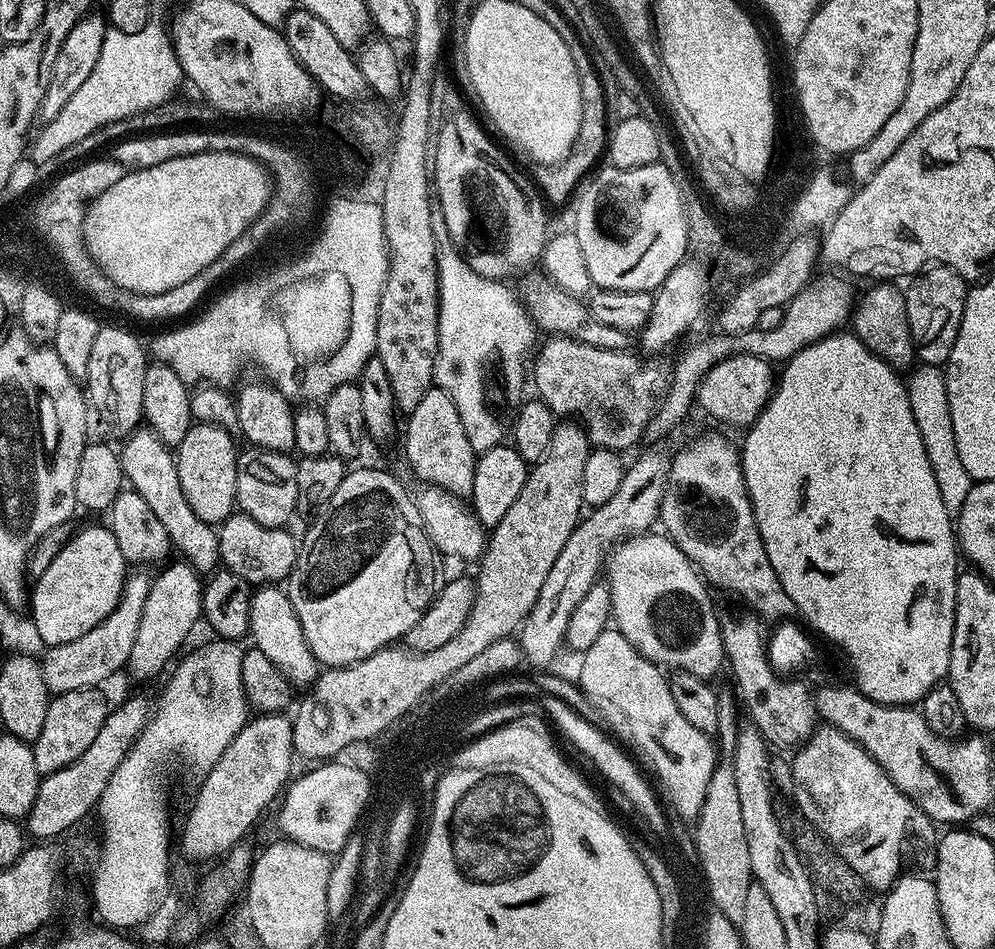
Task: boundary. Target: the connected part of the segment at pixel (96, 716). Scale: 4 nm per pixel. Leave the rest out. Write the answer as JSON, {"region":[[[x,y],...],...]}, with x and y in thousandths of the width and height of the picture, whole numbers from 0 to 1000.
{"region":[[[99,724],[70,727],[61,733],[53,732],[48,740],[46,761],[42,765],[42,773],[38,773],[32,785],[34,807],[38,807],[41,816],[57,813],[70,803],[82,799],[86,790],[90,790],[90,782],[98,778],[98,769],[103,769],[105,758],[109,756],[111,742],[105,739]]]}

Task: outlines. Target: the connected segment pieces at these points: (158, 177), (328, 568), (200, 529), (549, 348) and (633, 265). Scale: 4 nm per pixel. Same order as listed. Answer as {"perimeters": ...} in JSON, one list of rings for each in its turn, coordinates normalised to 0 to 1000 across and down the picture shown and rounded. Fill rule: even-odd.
{"perimeters":[[[[204,160],[191,162],[183,166],[171,166],[171,171],[163,171],[159,175],[151,175],[138,181],[126,180],[121,191],[111,196],[106,203],[88,216],[84,230],[85,259],[96,274],[102,285],[119,301],[138,308],[139,311],[159,312],[173,309],[177,301],[189,297],[205,283],[210,283],[229,260],[244,247],[262,227],[273,210],[274,189],[268,177],[259,169],[244,164],[242,160]]],[[[358,493],[351,496],[344,504],[344,512],[336,516],[336,525],[326,535],[326,538],[317,545],[318,548],[310,556],[306,569],[301,570],[297,584],[297,595],[293,597],[292,605],[287,612],[287,623],[291,634],[295,639],[295,647],[299,647],[299,655],[304,655],[304,668],[308,668],[308,677],[312,681],[314,688],[318,690],[319,697],[330,704],[347,704],[349,700],[359,700],[362,695],[372,693],[380,685],[397,680],[405,675],[406,669],[424,651],[426,644],[434,638],[434,630],[440,623],[438,615],[438,588],[433,568],[426,556],[425,548],[418,536],[418,528],[410,518],[393,502],[390,497],[385,497],[382,493]]],[[[142,449],[128,460],[125,472],[120,473],[125,505],[132,517],[143,521],[143,526],[155,537],[159,550],[167,557],[172,576],[177,577],[182,587],[195,596],[202,605],[218,602],[221,594],[219,580],[219,560],[214,553],[208,552],[195,537],[191,537],[191,529],[187,529],[187,521],[183,521],[183,508],[179,508],[179,495],[174,473],[159,462],[153,452]]],[[[555,354],[547,364],[545,362],[542,364],[543,372],[542,367],[538,372],[539,385],[536,388],[534,385],[533,388],[533,400],[535,396],[536,403],[539,404],[538,416],[546,421],[556,438],[578,440],[582,444],[596,473],[608,472],[627,478],[630,477],[630,472],[635,472],[642,464],[648,463],[648,452],[672,408],[672,389],[667,389],[662,384],[662,378],[635,375],[634,370],[601,369],[601,365],[589,365],[585,360],[574,358],[571,354]]],[[[662,171],[633,179],[614,175],[608,178],[608,181],[600,180],[582,199],[577,211],[577,243],[581,251],[581,259],[585,259],[585,272],[591,286],[591,294],[600,305],[654,309],[661,305],[669,292],[692,269],[687,204],[682,198],[682,192],[674,185],[673,179]]]]}

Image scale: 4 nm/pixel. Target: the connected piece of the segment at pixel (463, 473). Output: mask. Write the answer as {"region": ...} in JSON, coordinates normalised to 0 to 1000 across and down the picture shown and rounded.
{"region":[[[435,407],[426,416],[424,424],[420,424],[420,428],[416,428],[416,432],[409,435],[408,443],[410,443],[410,452],[406,455],[406,481],[410,484],[415,499],[427,511],[446,514],[463,525],[473,524],[476,512],[476,491],[480,478],[472,470],[472,466],[464,453],[464,444],[460,438],[460,431],[453,419],[445,410]]]}

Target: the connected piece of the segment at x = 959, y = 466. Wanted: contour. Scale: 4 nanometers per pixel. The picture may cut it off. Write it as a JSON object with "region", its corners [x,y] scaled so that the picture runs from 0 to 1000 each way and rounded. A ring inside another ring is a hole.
{"region":[[[940,384],[922,385],[915,395],[917,396],[912,399],[911,404],[916,434],[919,436],[924,456],[927,457],[927,468],[931,471],[932,482],[935,483],[936,495],[939,497],[939,504],[942,505],[948,532],[951,533],[953,544],[959,546],[969,535],[979,507],[977,502],[973,501],[960,469],[959,451],[955,439],[952,395],[944,385]]]}

